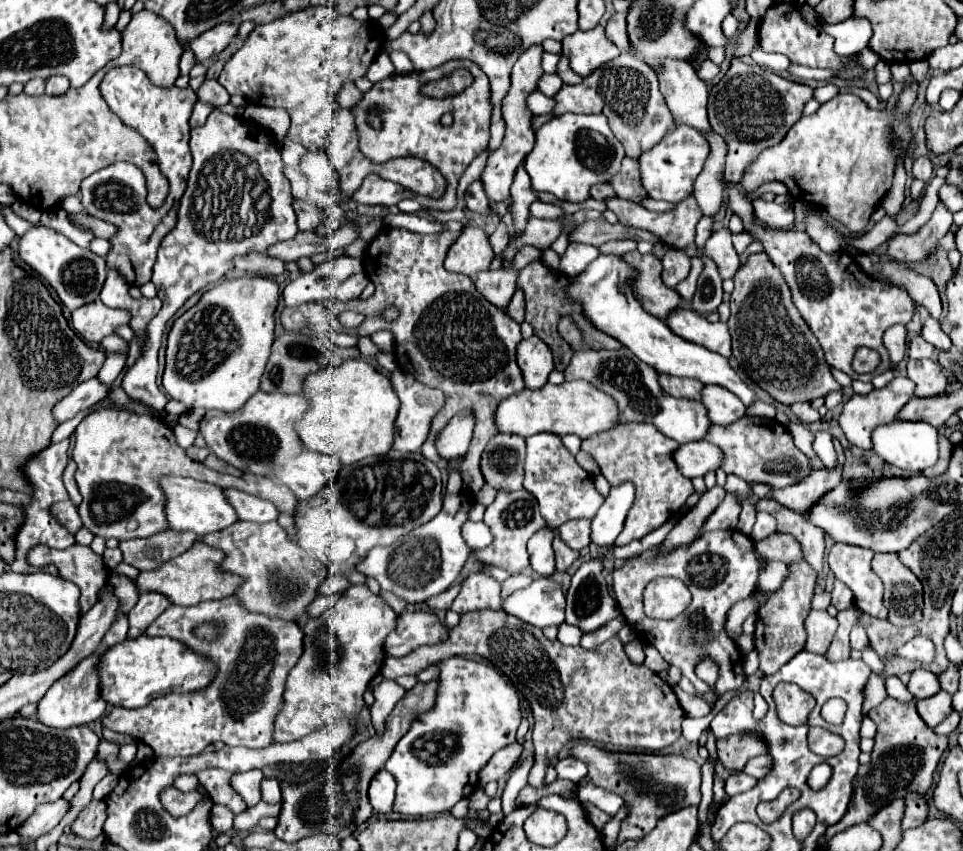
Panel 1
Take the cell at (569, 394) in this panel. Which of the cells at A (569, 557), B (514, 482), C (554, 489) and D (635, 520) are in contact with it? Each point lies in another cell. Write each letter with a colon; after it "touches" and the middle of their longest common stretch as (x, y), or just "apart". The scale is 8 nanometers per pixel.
A: apart
B: touches (512, 434)
C: touches (542, 432)
D: touches (599, 432)

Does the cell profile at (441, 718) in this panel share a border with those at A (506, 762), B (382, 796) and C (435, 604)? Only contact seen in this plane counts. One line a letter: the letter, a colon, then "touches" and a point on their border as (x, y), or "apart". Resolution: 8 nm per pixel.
A: touches (490, 758)
B: touches (396, 786)
C: apart

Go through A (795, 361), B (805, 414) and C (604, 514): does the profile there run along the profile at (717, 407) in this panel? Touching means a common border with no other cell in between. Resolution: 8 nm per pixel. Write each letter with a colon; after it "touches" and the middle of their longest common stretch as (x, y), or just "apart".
A: apart
B: apart
C: apart

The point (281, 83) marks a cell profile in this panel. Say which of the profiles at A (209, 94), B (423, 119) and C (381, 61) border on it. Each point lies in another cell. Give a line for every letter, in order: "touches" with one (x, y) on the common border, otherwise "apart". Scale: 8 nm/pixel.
A: touches (223, 87)
B: touches (357, 140)
C: touches (372, 60)

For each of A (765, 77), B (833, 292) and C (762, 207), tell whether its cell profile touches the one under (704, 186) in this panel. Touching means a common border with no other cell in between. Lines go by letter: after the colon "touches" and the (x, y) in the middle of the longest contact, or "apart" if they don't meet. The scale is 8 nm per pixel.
A: touches (725, 153)
B: touches (724, 189)
C: apart

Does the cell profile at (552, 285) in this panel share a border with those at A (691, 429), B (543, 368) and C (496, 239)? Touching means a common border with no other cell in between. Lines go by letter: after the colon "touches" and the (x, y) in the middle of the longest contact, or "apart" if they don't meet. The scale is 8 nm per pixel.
A: touches (591, 347)
B: touches (548, 347)
C: apart

